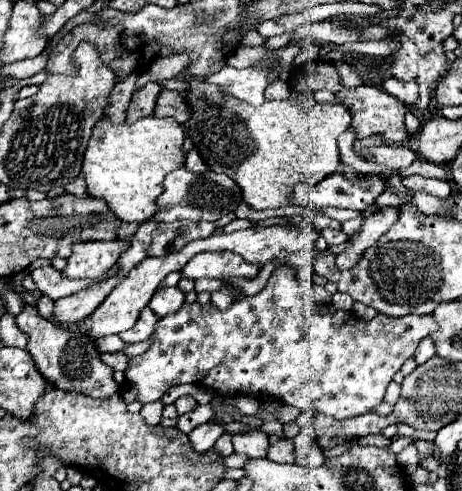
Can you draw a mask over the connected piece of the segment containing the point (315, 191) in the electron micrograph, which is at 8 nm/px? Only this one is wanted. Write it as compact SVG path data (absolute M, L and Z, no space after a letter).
M339 166L331 176L327 176L317 186L299 184L293 192L295 206L335 206L335 208L351 208L365 210L375 202L375 198L387 188L385 176L379 174L359 174L359 178L349 180Z

